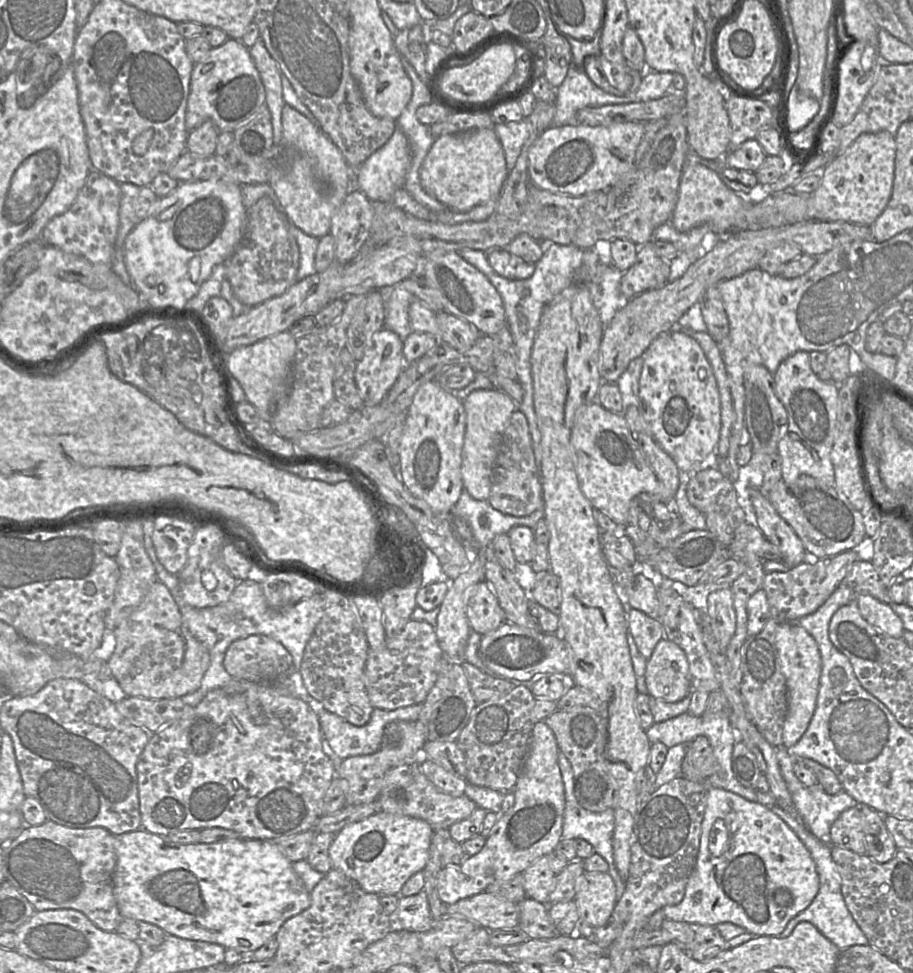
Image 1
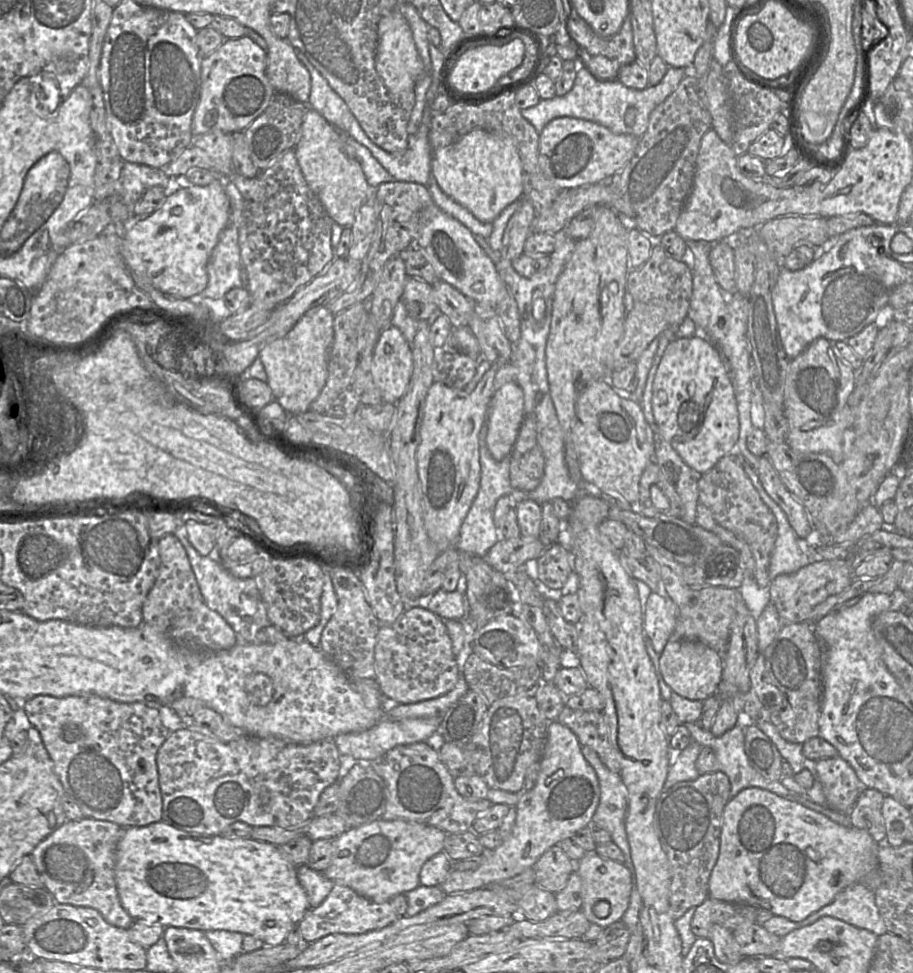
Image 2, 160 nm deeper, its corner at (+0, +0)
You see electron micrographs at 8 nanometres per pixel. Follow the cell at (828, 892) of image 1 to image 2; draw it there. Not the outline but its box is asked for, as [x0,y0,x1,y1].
[800,883,887,936]

